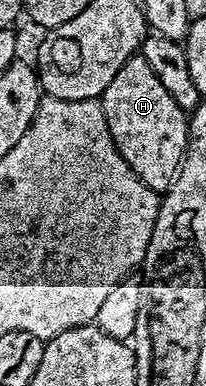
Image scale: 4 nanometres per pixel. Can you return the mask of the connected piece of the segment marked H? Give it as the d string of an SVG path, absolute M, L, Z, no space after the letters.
M141 54L128 58L104 90L101 103L109 134L121 158L135 171L136 178L149 190L165 194L179 174L189 139L189 116L161 86L157 74Z

